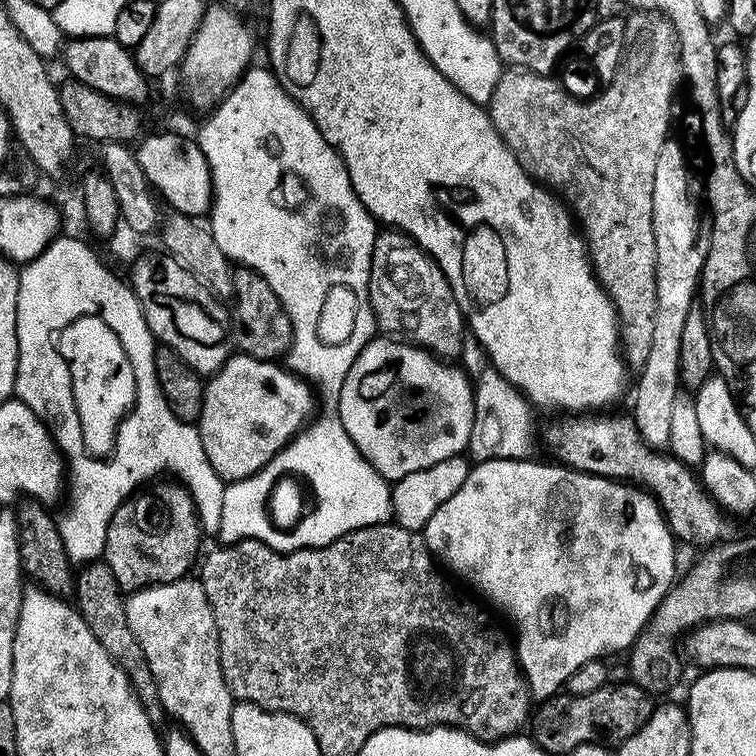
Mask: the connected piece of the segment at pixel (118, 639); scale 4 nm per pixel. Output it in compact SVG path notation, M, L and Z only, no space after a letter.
M88 562L74 576L74 607L80 613L90 634L98 638L102 650L110 654L110 658L126 674L132 692L140 700L146 714L154 722L165 719L164 707L160 705L160 695L154 682L154 674L150 674L150 666L146 662L146 654L142 654L142 646L138 638L134 638L134 630L130 630L130 622L126 622L125 593L118 586L114 574L110 574L110 566L103 562Z

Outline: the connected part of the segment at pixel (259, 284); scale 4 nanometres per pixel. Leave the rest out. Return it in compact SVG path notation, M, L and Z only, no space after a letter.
M237 267L232 274L230 336L241 353L255 360L279 361L292 346L292 323L274 290L253 268Z

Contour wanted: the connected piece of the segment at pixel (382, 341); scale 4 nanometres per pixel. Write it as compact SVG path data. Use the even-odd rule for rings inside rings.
M387 334L377 335L369 340L358 354L358 358L354 358L354 366L350 366L350 370L342 382L338 415L342 426L346 426L346 434L350 434L350 442L354 442L354 446L358 446L362 458L366 458L370 462L370 466L374 466L374 470L378 470L378 474L385 480L389 482L401 480L406 478L406 474L414 474L414 470L426 470L426 466L434 466L434 462L442 462L445 458L461 455L467 449L470 428L474 424L474 388L470 383L470 376L468 380L467 374L452 364L455 363L445 362L443 359L433 356L431 352L425 352L424 349L417 348L414 344Z

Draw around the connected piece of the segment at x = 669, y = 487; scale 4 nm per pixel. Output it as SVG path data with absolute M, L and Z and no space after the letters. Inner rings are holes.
M568 414L556 420L544 432L544 440L555 459L575 472L589 472L607 480L631 482L643 486L664 511L668 529L681 545L693 544L707 550L733 535L732 524L719 504L708 495L701 477L691 467L671 454L661 454L640 439L640 431L631 415L600 416L604 414Z

